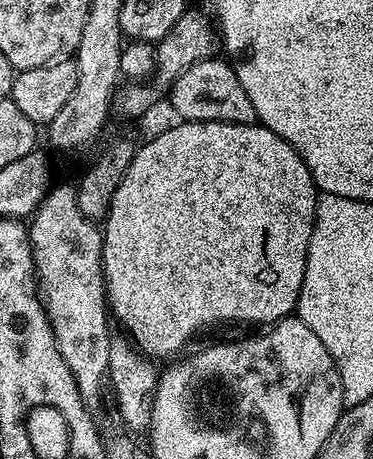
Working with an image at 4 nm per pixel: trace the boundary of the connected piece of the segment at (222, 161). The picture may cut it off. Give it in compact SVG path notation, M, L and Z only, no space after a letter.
M181 121L176 123L170 129L162 131L158 137L153 137L145 146L138 148L131 159L131 167L125 169L123 179L119 183L119 187L115 191L115 195L111 199L111 207L109 213L103 218L103 240L101 242L101 263L105 266L105 300L112 314L121 319L122 325L129 331L128 336L134 345L150 359L158 359L157 357L173 357L185 344L188 343L189 337L193 337L200 331L204 325L217 325L220 321L242 321L245 325L261 325L257 327L269 327L279 321L284 321L296 310L297 300L299 299L299 291L303 287L303 271L307 267L307 247L311 243L311 231L315 223L315 211L317 210L317 198L319 190L317 184L313 182L311 171L307 171L307 167L303 163L303 159L299 154L289 146L286 141L279 135L275 135L275 131L271 131L263 124L256 125L239 125L235 123L227 123L226 121Z

